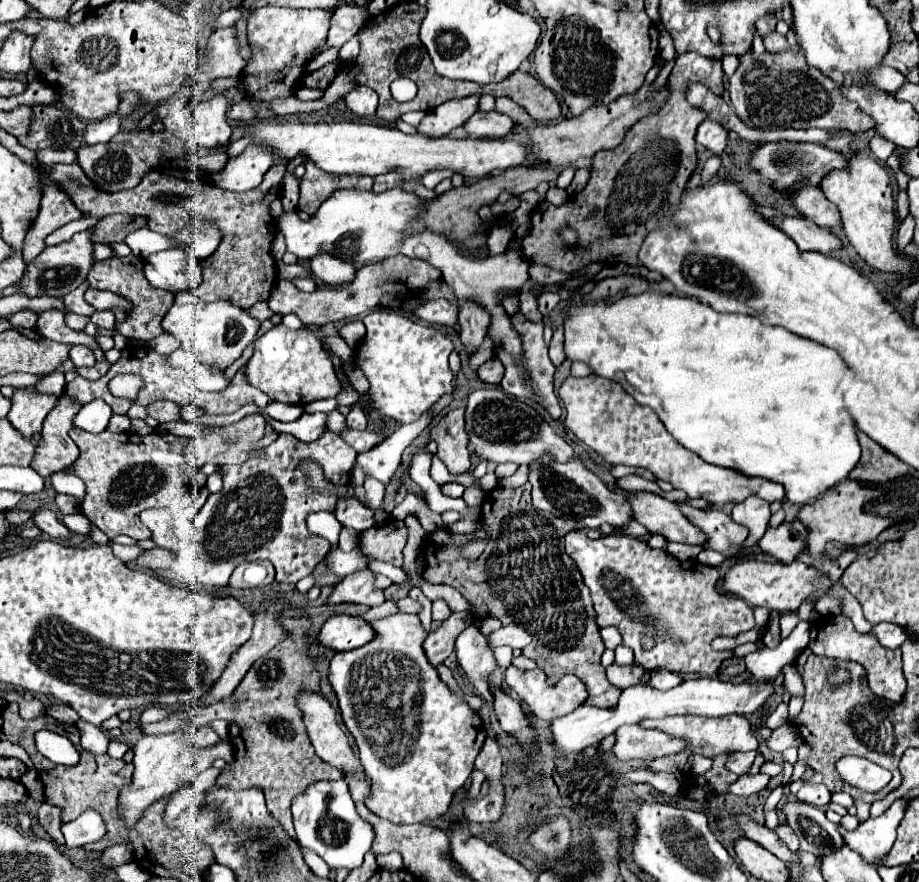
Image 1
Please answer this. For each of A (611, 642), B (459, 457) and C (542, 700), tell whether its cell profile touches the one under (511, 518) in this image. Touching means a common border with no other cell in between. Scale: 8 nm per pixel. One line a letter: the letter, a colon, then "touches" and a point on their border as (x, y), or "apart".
A: touches (601, 638)
B: apart
C: touches (582, 682)

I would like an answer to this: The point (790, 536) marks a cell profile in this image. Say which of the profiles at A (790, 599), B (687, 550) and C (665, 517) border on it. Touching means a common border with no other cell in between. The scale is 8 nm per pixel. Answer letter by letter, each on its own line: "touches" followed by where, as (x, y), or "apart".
A: touches (785, 564)
B: apart
C: apart

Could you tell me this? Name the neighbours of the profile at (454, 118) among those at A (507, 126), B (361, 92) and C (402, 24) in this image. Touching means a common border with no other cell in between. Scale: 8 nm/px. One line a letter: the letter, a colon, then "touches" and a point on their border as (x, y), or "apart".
A: touches (470, 117)
B: apart
C: touches (452, 99)

